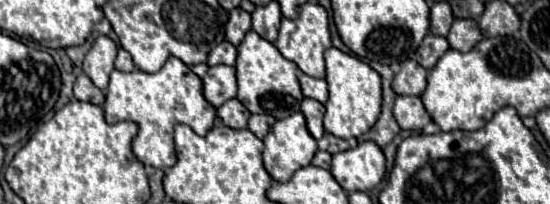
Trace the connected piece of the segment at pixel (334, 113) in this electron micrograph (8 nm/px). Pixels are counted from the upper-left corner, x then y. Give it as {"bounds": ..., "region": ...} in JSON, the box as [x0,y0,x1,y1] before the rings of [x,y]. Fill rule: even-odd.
{"bounds":[324,48,382,140],"region":[[[330,48],[324,54],[326,58],[326,82],[328,82],[328,102],[326,102],[326,114],[324,114],[324,128],[326,132],[350,140],[360,138],[366,134],[378,120],[380,108],[382,108],[382,78],[380,74],[370,68],[360,58],[346,54],[338,48]]]}

